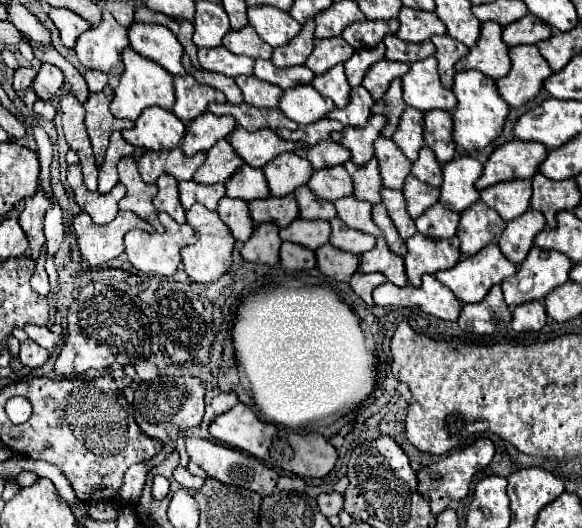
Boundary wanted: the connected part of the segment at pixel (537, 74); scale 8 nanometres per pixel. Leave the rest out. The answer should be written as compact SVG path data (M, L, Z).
M537 45L509 47L509 57L513 67L503 79L497 79L497 87L501 97L511 107L521 107L529 103L533 97L537 97L545 79L553 71L539 53Z

